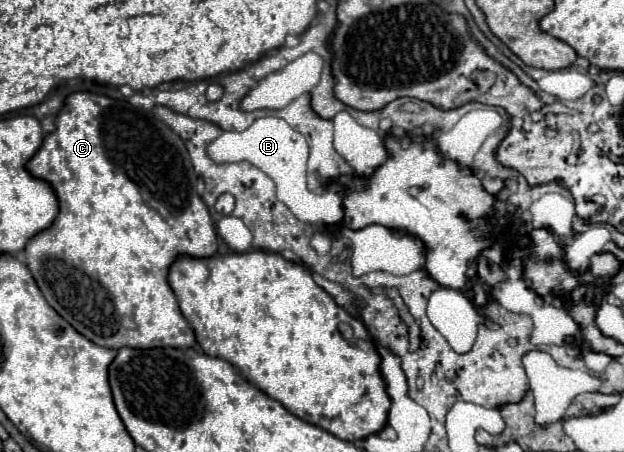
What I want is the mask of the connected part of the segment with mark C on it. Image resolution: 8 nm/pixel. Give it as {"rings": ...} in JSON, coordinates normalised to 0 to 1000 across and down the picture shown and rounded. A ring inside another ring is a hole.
{"rings":[[[146,204],[114,208],[88,274],[91,288],[72,301],[69,323],[43,363],[53,389],[85,407],[95,438],[95,478],[85,500],[40,544],[43,593],[72,664],[127,739],[165,770],[309,770],[313,735],[287,686],[268,606],[287,566],[345,566],[348,518],[313,420],[316,385],[293,310],[232,243]]]}

